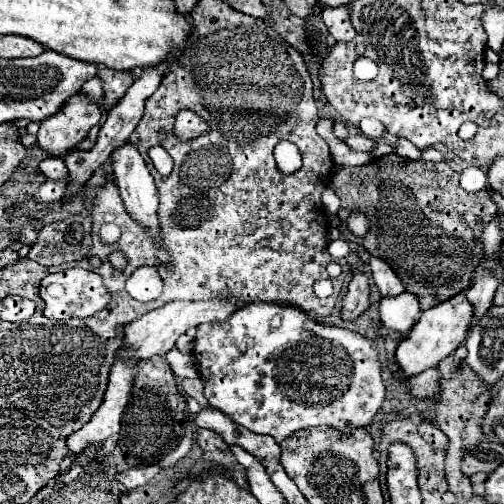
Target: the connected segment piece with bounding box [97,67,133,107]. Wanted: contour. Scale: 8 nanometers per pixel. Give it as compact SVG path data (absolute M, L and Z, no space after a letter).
M99 67L97 73L103 79L103 93L109 107L113 107L125 95L125 91L133 85L131 73L117 73L117 71L109 71L107 67Z

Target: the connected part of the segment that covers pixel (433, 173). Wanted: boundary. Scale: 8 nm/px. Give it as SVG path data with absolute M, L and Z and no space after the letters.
M395 153L373 159L371 163L361 167L337 167L329 187L341 199L341 209L337 213L341 221L339 231L343 233L347 229L347 219L353 211L365 213L371 229L365 237L353 235L351 241L363 245L373 257L385 259L405 285L405 291L413 293L419 299L421 311L451 299L469 285L473 271L483 257L479 235L483 227L493 219L493 213L497 213L497 205L493 203L487 189L469 193L459 185L459 173L451 165L431 161L407 161Z

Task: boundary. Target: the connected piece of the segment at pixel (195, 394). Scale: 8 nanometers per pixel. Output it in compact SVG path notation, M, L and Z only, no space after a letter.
M183 379L183 387L185 387L187 395L191 395L193 399L197 399L199 405L209 407L207 399L203 397L203 381L201 379Z

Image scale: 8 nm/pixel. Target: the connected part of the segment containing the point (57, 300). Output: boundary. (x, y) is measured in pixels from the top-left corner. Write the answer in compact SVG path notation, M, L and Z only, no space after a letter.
M81 267L68 268L62 273L47 275L41 281L37 291L45 303L45 309L43 309L45 317L59 319L59 321L67 321L71 317L89 317L89 315L101 311L111 301L111 295L107 293L107 289L103 285L101 275Z

